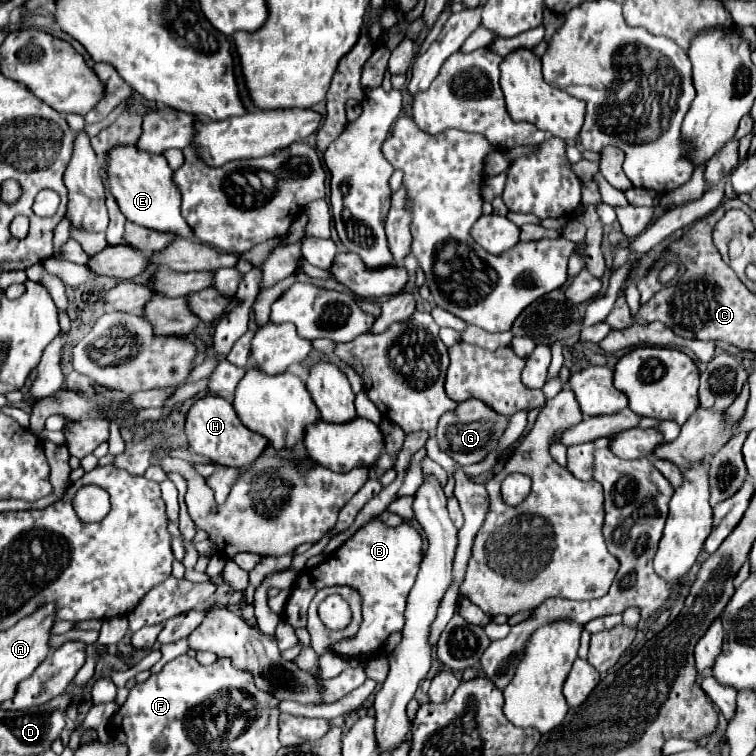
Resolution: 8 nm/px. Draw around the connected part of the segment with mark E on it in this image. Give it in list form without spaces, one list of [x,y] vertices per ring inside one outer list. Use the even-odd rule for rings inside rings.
[[[135,145],[115,147],[109,153],[107,175],[109,175],[109,191],[117,199],[119,209],[127,217],[127,221],[161,233],[195,237],[193,229],[185,223],[181,215],[181,193],[173,183],[173,169],[169,167],[163,155],[139,151]]]

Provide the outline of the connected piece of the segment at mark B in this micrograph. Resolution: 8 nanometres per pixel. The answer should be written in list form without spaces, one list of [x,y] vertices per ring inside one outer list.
[[[371,521],[365,527],[361,527],[353,537],[349,537],[333,555],[329,555],[323,565],[313,569],[305,567],[299,573],[283,615],[293,627],[305,627],[307,607],[319,589],[331,585],[349,585],[357,589],[365,601],[365,619],[361,623],[357,637],[347,643],[337,643],[335,651],[343,657],[367,659],[381,649],[383,641],[393,631],[403,629],[405,601],[415,583],[421,559],[423,559],[421,535],[415,527],[407,523],[399,527],[387,527],[379,521]]]

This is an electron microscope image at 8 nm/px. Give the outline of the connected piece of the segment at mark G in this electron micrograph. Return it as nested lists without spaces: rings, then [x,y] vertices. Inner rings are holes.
[[[467,399],[463,403],[457,405],[457,409],[445,413],[439,421],[439,429],[437,429],[437,441],[439,447],[455,459],[455,463],[459,463],[461,467],[465,465],[475,465],[481,463],[485,459],[485,455],[489,455],[489,451],[497,449],[497,443],[501,439],[501,435],[505,433],[505,427],[509,425],[509,417],[505,415],[497,415],[487,403],[483,403],[481,399]]]

